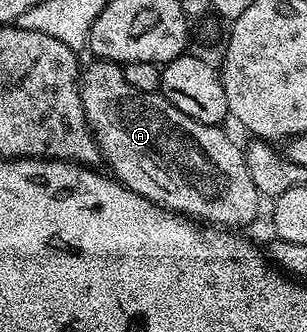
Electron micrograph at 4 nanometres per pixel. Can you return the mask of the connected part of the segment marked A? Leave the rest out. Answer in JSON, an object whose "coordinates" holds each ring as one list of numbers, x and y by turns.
{"coordinates":[[95,61,95,64,88,71,86,68,81,75,79,96,83,102,87,122,91,125,91,133,95,136,95,143,99,147,100,156,104,160,108,159,111,162,111,168,109,168,110,174,118,179,123,186,128,187,130,191,137,193,141,197,145,197,149,201,153,201,158,207,165,207,168,211,178,211,180,215,186,215,188,219,194,219,216,229,243,229,239,227,253,222,258,217,261,196,257,185,253,185,253,177,249,177,249,169,243,156,244,148,242,146,238,147,222,131,224,129,222,126,214,123,202,123,193,117,189,117,189,113,181,113,181,109,177,109,177,105,170,103,162,93,141,93,141,89,133,89,133,85,129,85,129,81,125,81,125,73,122,66,118,63]]}

